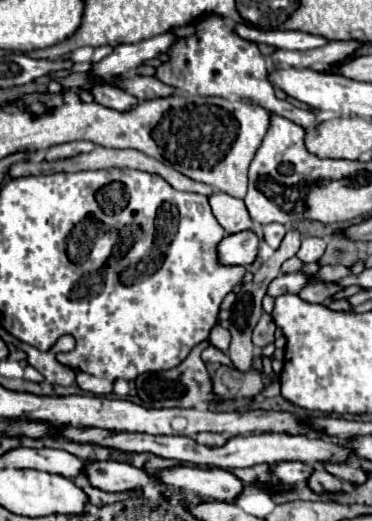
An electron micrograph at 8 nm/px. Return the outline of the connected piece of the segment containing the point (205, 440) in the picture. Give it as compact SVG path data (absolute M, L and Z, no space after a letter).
M197 433L197 437L195 437L195 441L205 447L221 447L221 445L225 445L227 439L229 437L221 435L221 433Z

